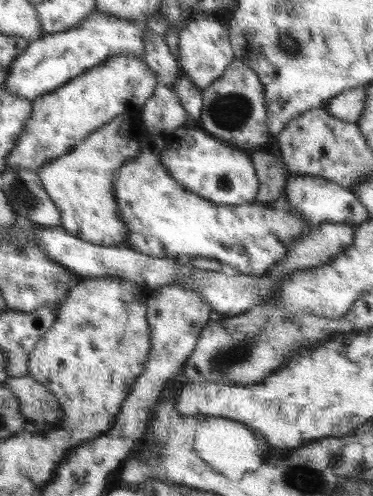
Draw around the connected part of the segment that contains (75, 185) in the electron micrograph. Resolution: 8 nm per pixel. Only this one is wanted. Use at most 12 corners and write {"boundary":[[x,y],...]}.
{"boundary":[[127,109],[36,173],[64,230],[124,246],[118,169],[148,137]]}

